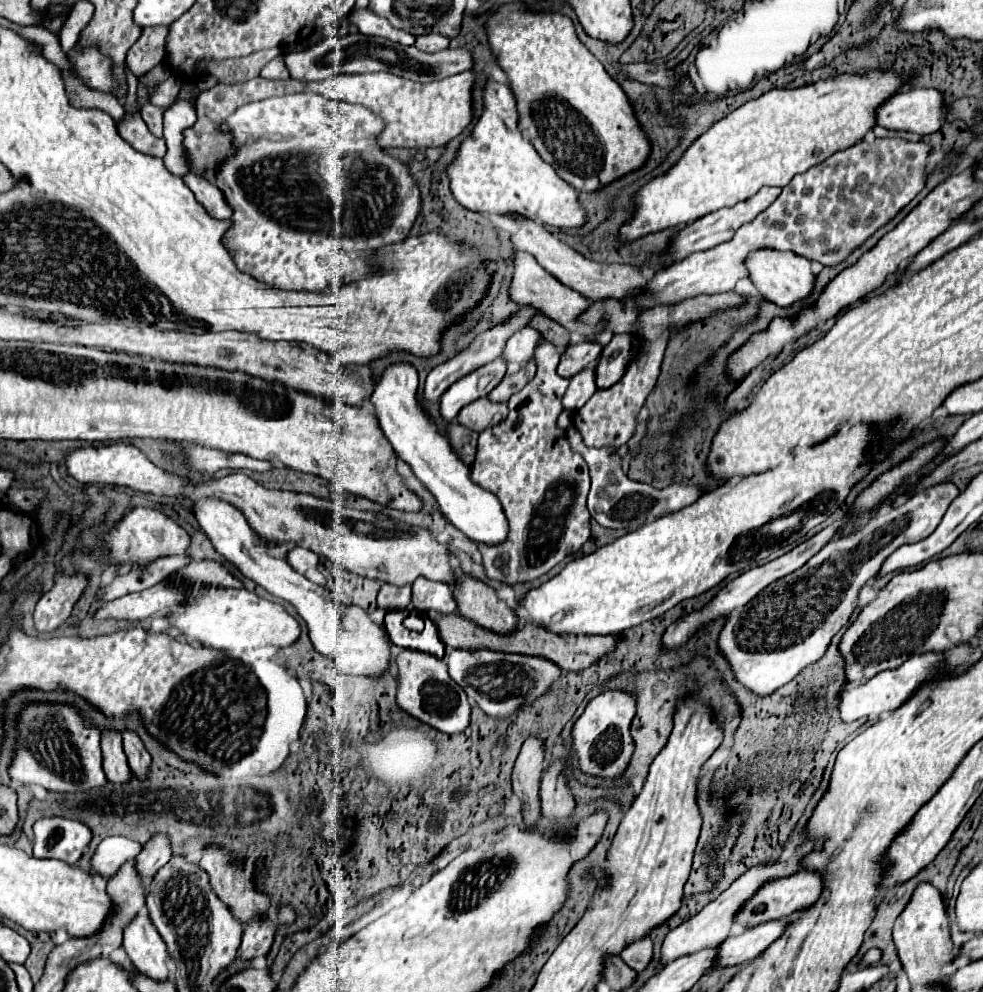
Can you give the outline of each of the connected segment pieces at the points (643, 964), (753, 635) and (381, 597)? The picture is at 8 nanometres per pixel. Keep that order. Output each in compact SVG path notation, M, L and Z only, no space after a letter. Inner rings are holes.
M644 937L644 941L636 941L634 945L628 945L626 951L620 953L624 963L638 973L650 965L652 955L654 955L654 943L650 941L650 937Z
M950 481L914 493L904 503L886 513L878 513L868 523L860 523L852 533L830 541L798 571L774 581L744 609L730 613L718 645L732 663L738 681L752 693L764 697L818 661L826 653L832 637L848 623L866 581L878 575L882 563L898 547L928 537L958 493L958 487Z
M382 585L378 593L378 607L384 611L394 609L406 609L410 605L410 587L394 587L394 585Z

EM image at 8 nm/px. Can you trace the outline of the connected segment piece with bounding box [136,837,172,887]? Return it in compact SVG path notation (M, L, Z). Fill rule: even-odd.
M156 837L150 845L144 845L144 851L136 857L136 873L144 879L144 887L150 885L152 877L170 861L170 857L172 853L166 849L166 841L162 841L162 837Z

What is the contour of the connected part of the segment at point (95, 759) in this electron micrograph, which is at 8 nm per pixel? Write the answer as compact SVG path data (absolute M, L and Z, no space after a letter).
M30 705L18 723L18 753L10 777L22 785L40 785L56 793L86 793L106 785L102 771L100 733L74 709L64 705Z

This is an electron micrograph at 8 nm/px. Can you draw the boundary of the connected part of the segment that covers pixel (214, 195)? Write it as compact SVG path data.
M190 173L190 177L184 177L184 183L212 219L228 219L230 217L230 207L226 207L226 199L206 179Z

